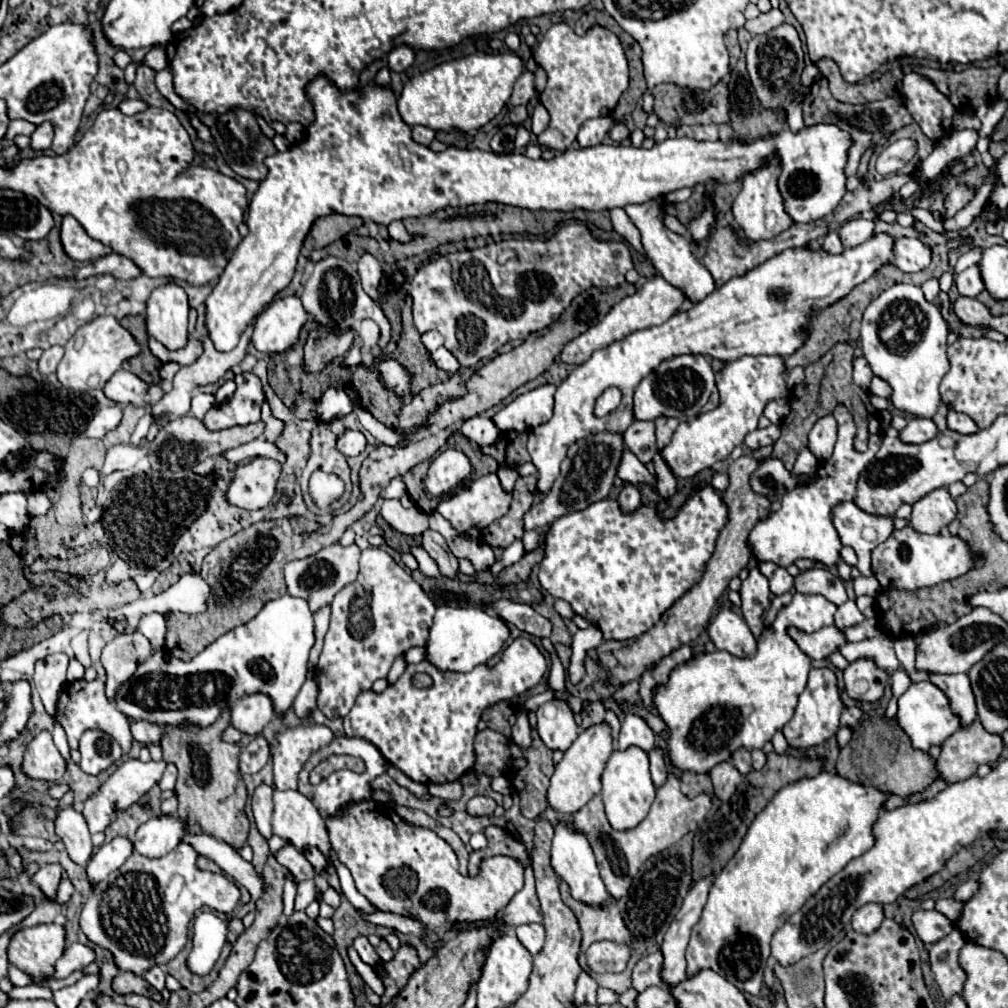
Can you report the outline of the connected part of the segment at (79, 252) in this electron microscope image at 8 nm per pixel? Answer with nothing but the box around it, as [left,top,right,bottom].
[61,216,113,262]

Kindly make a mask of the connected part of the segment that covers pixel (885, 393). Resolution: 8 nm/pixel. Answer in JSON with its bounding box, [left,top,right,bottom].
[869,376,891,398]

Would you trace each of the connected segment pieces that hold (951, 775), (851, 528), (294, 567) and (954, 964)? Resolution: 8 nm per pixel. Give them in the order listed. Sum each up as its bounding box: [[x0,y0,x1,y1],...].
[[937,720,1003,782],[833,502,895,576],[285,542,359,612],[929,928,965,1000]]

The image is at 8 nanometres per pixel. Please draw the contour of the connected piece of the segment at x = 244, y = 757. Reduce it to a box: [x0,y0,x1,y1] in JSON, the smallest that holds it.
[239,734,271,774]

